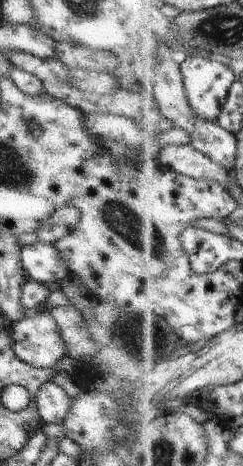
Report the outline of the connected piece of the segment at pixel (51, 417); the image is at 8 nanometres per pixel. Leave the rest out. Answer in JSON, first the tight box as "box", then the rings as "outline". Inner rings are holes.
{"box":[36,381,72,424],"outline":[[[47,381],[37,392],[36,404],[43,423],[62,424],[69,414],[72,397],[61,384]]]}

